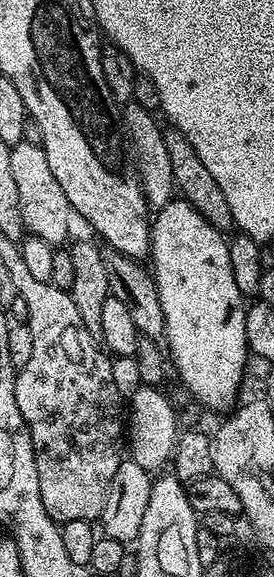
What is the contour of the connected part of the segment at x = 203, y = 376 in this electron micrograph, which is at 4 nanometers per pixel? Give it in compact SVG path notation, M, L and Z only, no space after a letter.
M172 200L153 215L148 258L149 261L154 261L154 283L160 296L160 308L164 308L164 342L168 347L168 358L172 363L173 373L174 370L178 373L177 381L186 386L207 411L229 411L239 401L238 389L246 374L248 351L244 336L244 316L248 302L240 288L236 288L232 264L228 261L229 247L227 235L210 224L188 201Z

